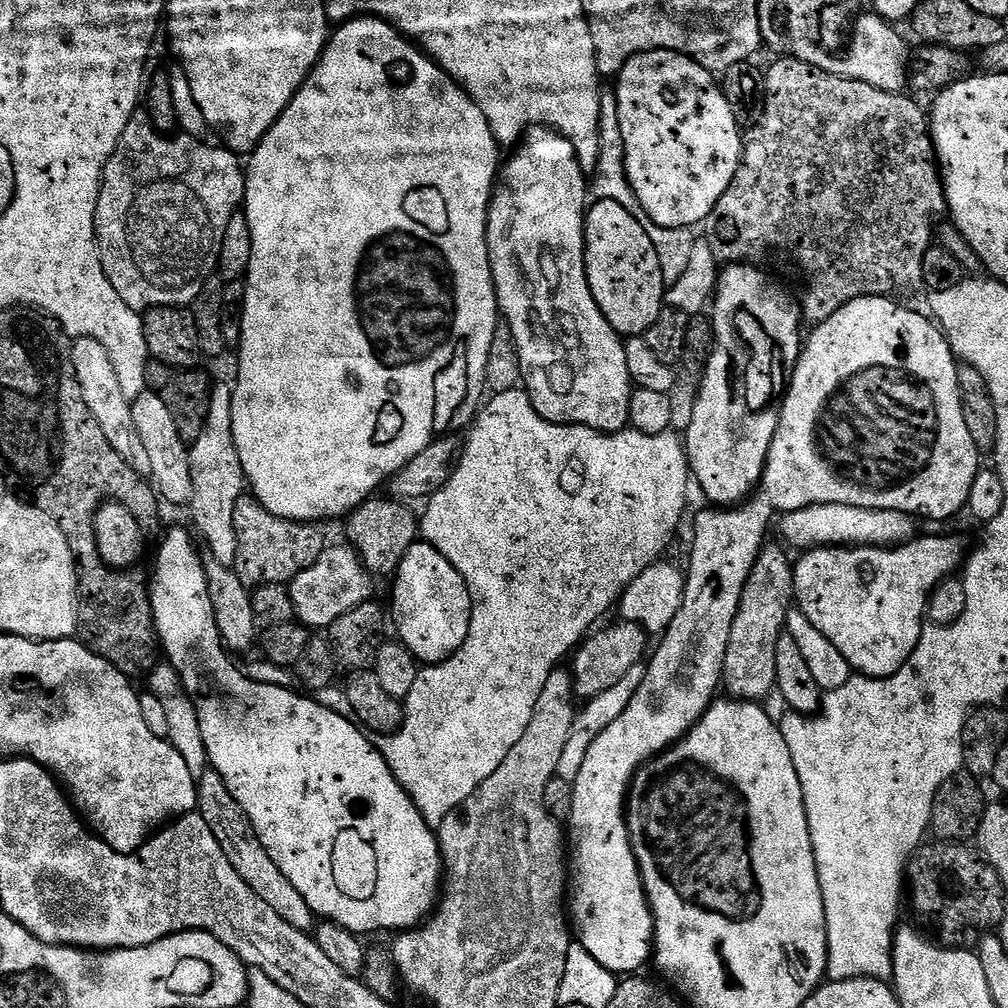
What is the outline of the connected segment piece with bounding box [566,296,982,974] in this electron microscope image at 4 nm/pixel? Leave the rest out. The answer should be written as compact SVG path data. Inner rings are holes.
M863 296L854 302L850 302L846 306L842 306L842 310L838 310L834 314L830 314L830 318L826 318L821 324L815 325L811 330L812 333L807 333L806 339L802 344L802 351L800 359L796 362L796 369L790 373L790 383L788 391L784 397L784 405L780 407L780 425L776 427L776 433L772 439L772 445L768 451L768 460L764 464L764 475L760 477L760 483L755 492L748 497L747 500L735 505L724 506L719 510L712 510L716 512L700 512L696 516L696 529L692 532L692 557L688 560L686 565L686 582L685 594L682 598L681 609L678 614L674 615L674 620L670 622L663 635L659 637L660 645L651 653L650 659L647 661L646 667L643 669L644 677L638 690L630 698L629 705L626 710L622 710L622 714L618 714L618 718L606 726L604 730L592 742L590 742L589 749L586 750L585 760L582 762L578 776L573 782L573 800L571 814L567 818L566 828L568 831L568 844L570 847L570 856L574 858L574 866L572 865L572 887L574 892L570 894L570 903L568 906L568 916L570 924L577 940L583 948L590 953L596 961L605 968L607 972L613 974L636 974L644 963L649 963L650 957L654 952L654 925L652 922L652 910L648 902L648 893L644 891L644 883L640 877L640 867L636 861L636 855L632 849L632 840L628 836L628 822L626 819L626 801L630 791L630 785L633 776L640 771L641 764L648 763L649 760L657 757L662 752L668 751L673 744L683 740L688 735L689 730L704 719L704 713L712 707L714 697L717 695L718 689L722 684L722 677L724 674L724 659L726 658L726 646L730 642L730 626L734 626L734 618L738 614L738 606L742 598L742 590L746 586L746 582L750 578L750 574L754 570L754 562L760 556L760 549L766 543L764 535L768 532L768 527L777 519L778 514L785 512L793 512L794 510L802 510L806 506L814 506L815 504L837 504L838 506L862 506L870 510L894 510L895 512L907 512L908 515L917 518L929 516L932 520L948 520L951 516L956 516L960 511L967 509L968 499L971 497L971 487L974 486L975 478L979 475L982 469L982 453L976 447L974 438L970 434L969 427L966 426L966 418L964 417L964 403L960 397L960 382L958 380L958 357L953 352L952 347L948 345L948 340L944 333L940 331L939 327L927 315L924 315L920 320L916 320L916 310L911 307L903 308L900 304L895 304L895 299L886 296ZM892 324L908 324L908 328L916 328L916 332L924 332L924 336L932 336L932 352L936 352L936 360L928 360L928 356L924 356L924 360L920 360L920 364L916 364L916 376L920 376L920 380L924 380L924 388L932 388L932 400L936 400L936 412L940 412L940 424L944 424L944 432L940 432L940 436L920 436L920 460L848 460L848 456L836 456L836 452L844 452L844 444L836 444L836 436L832 436L832 428L828 428L828 404L832 404L832 396L836 396L836 388L840 388L840 384L844 384L844 380L848 380L848 376L852 376L852 372L856 372L856 368L868 368L868 364L880 364L880 360L884 360L884 356L880 356L880 348L876 348L876 344L880 344L880 336L888 336L888 332L892 332Z

